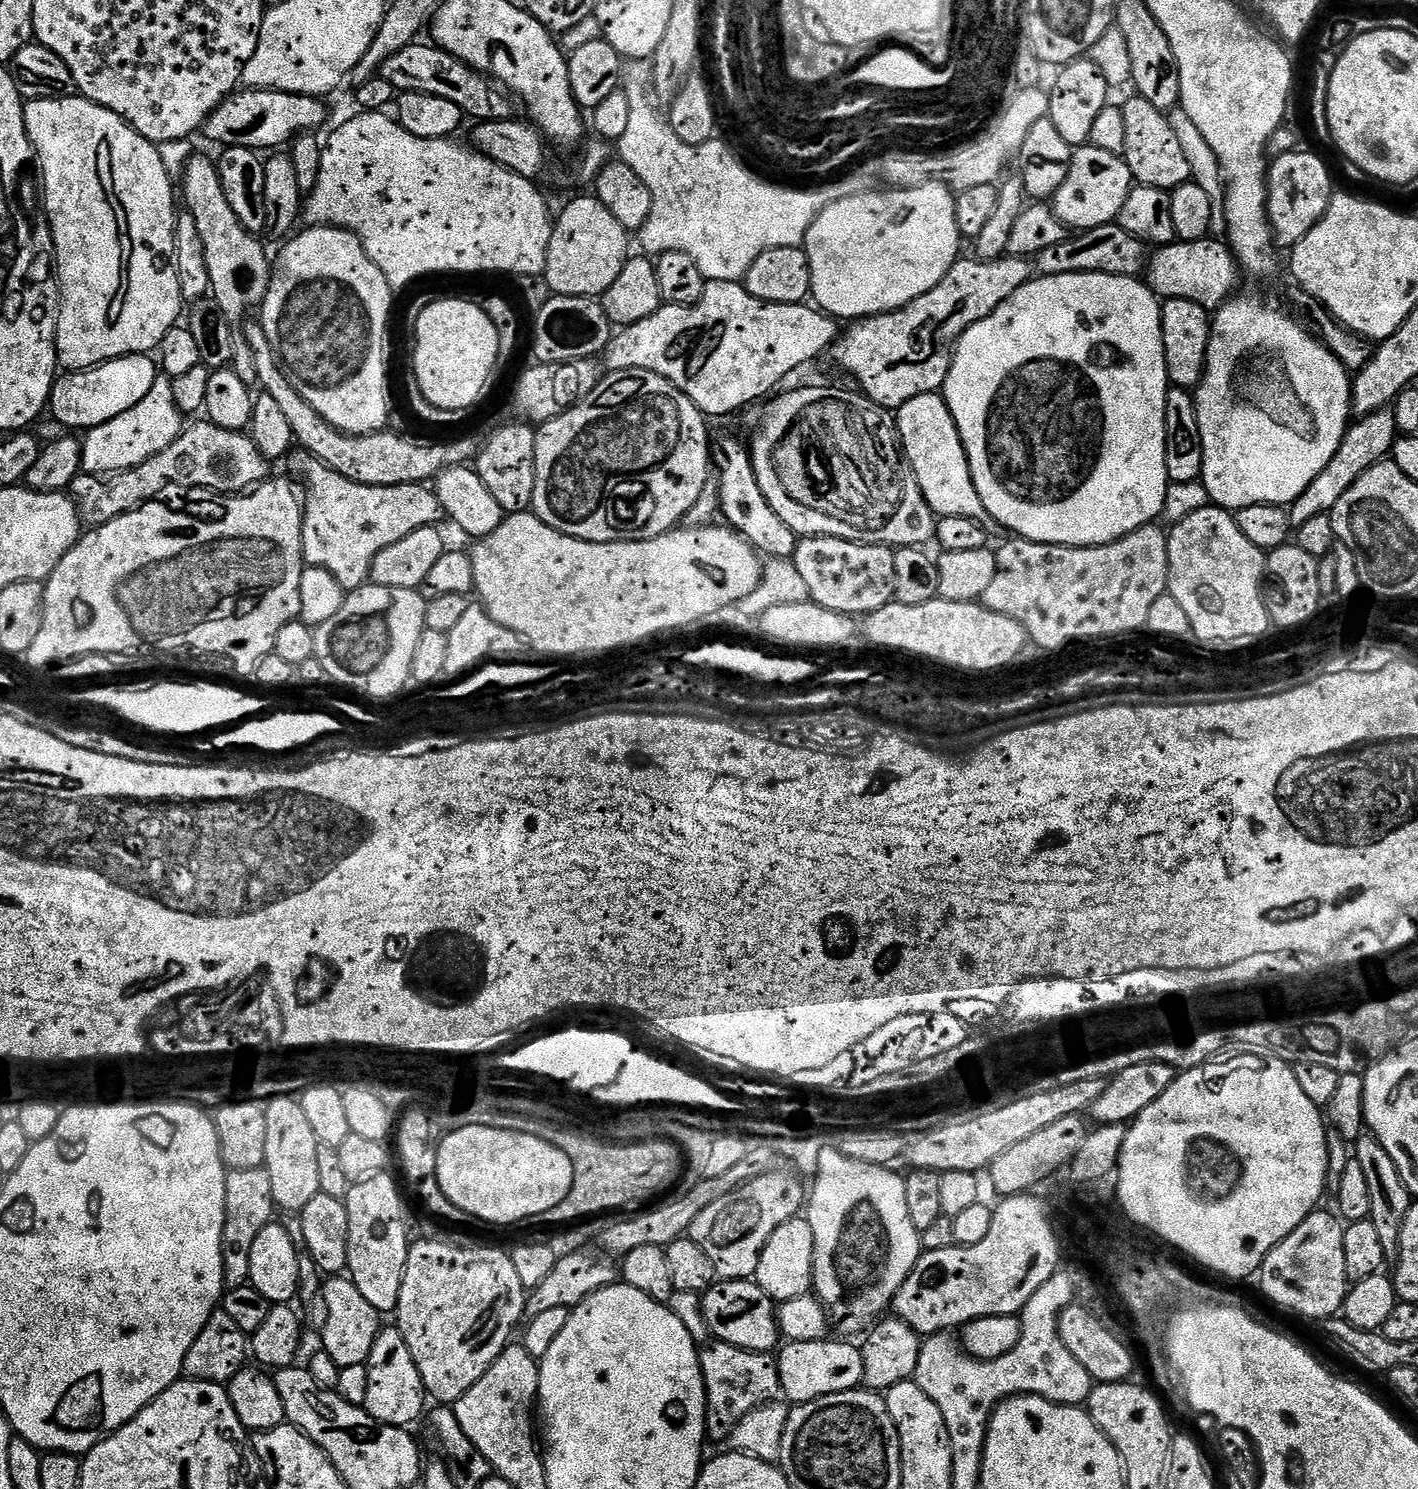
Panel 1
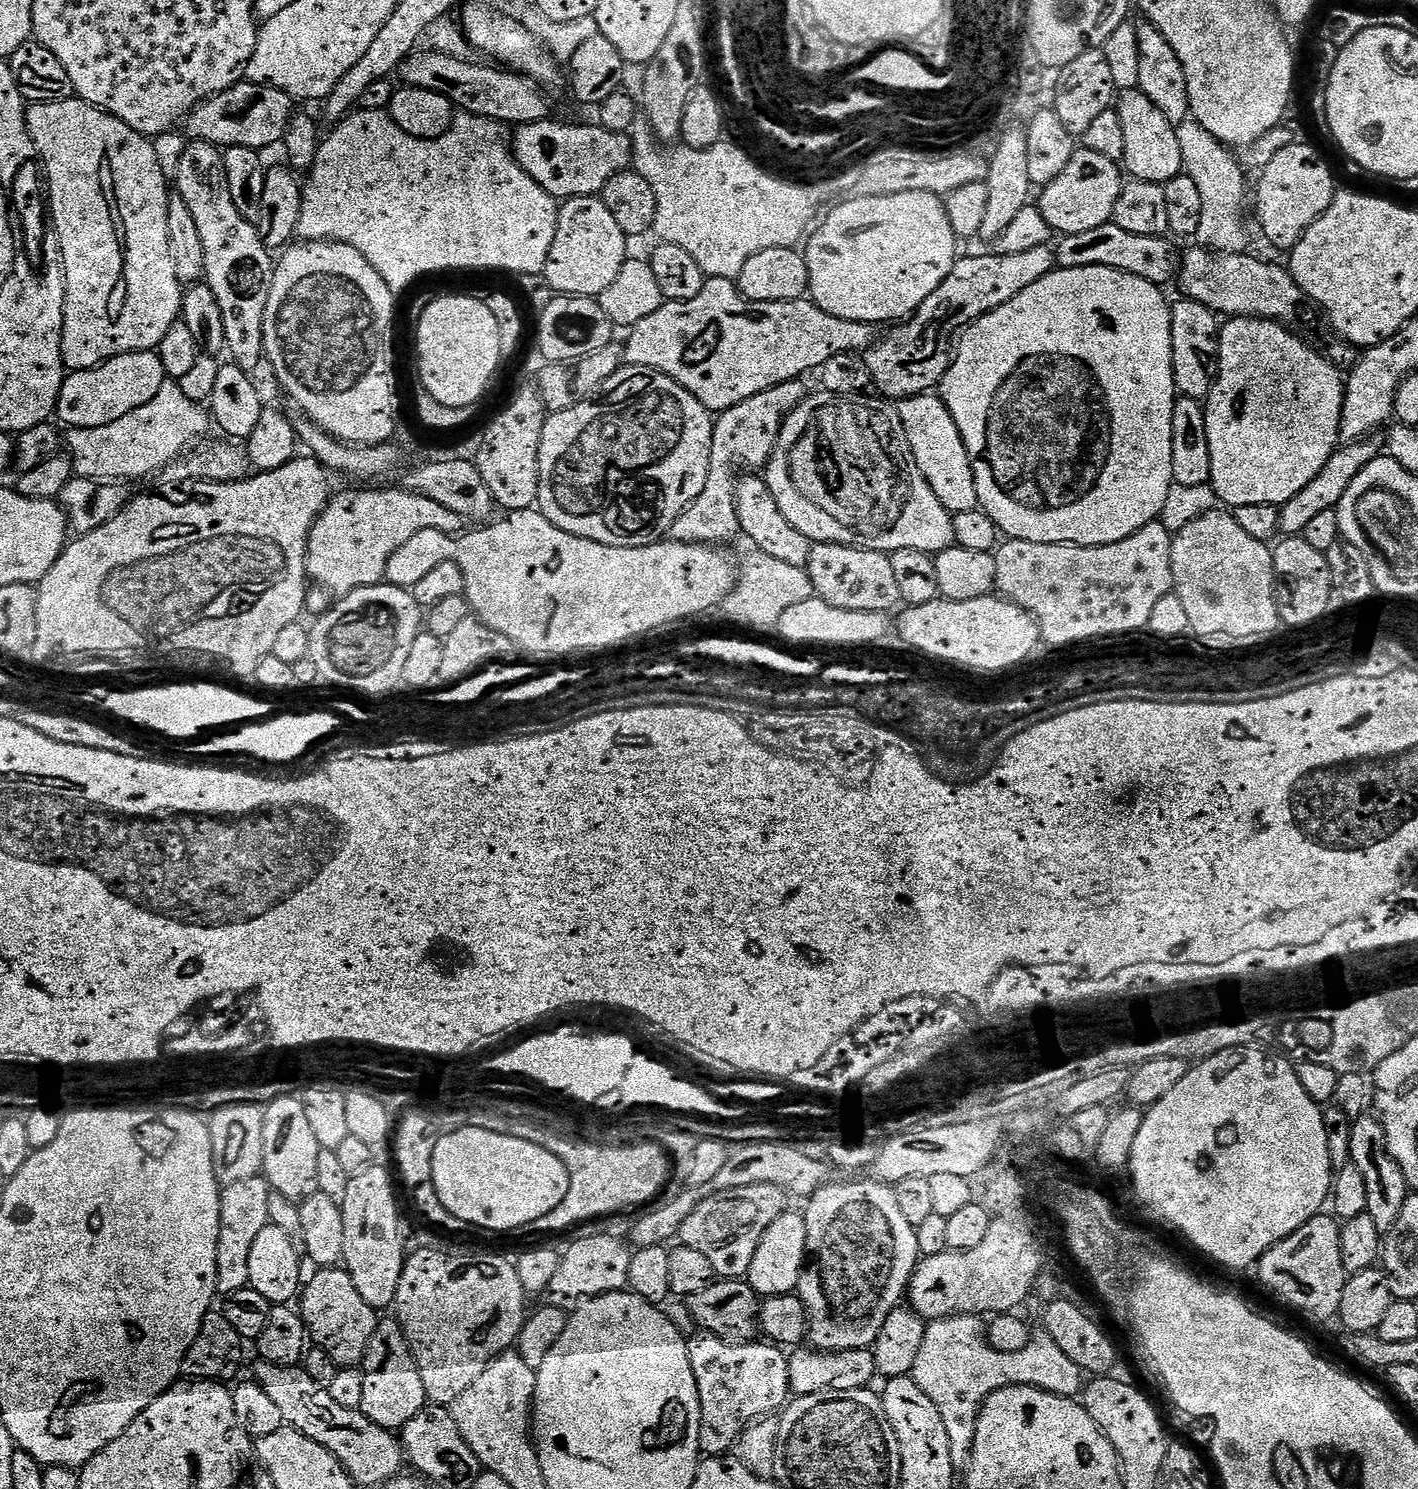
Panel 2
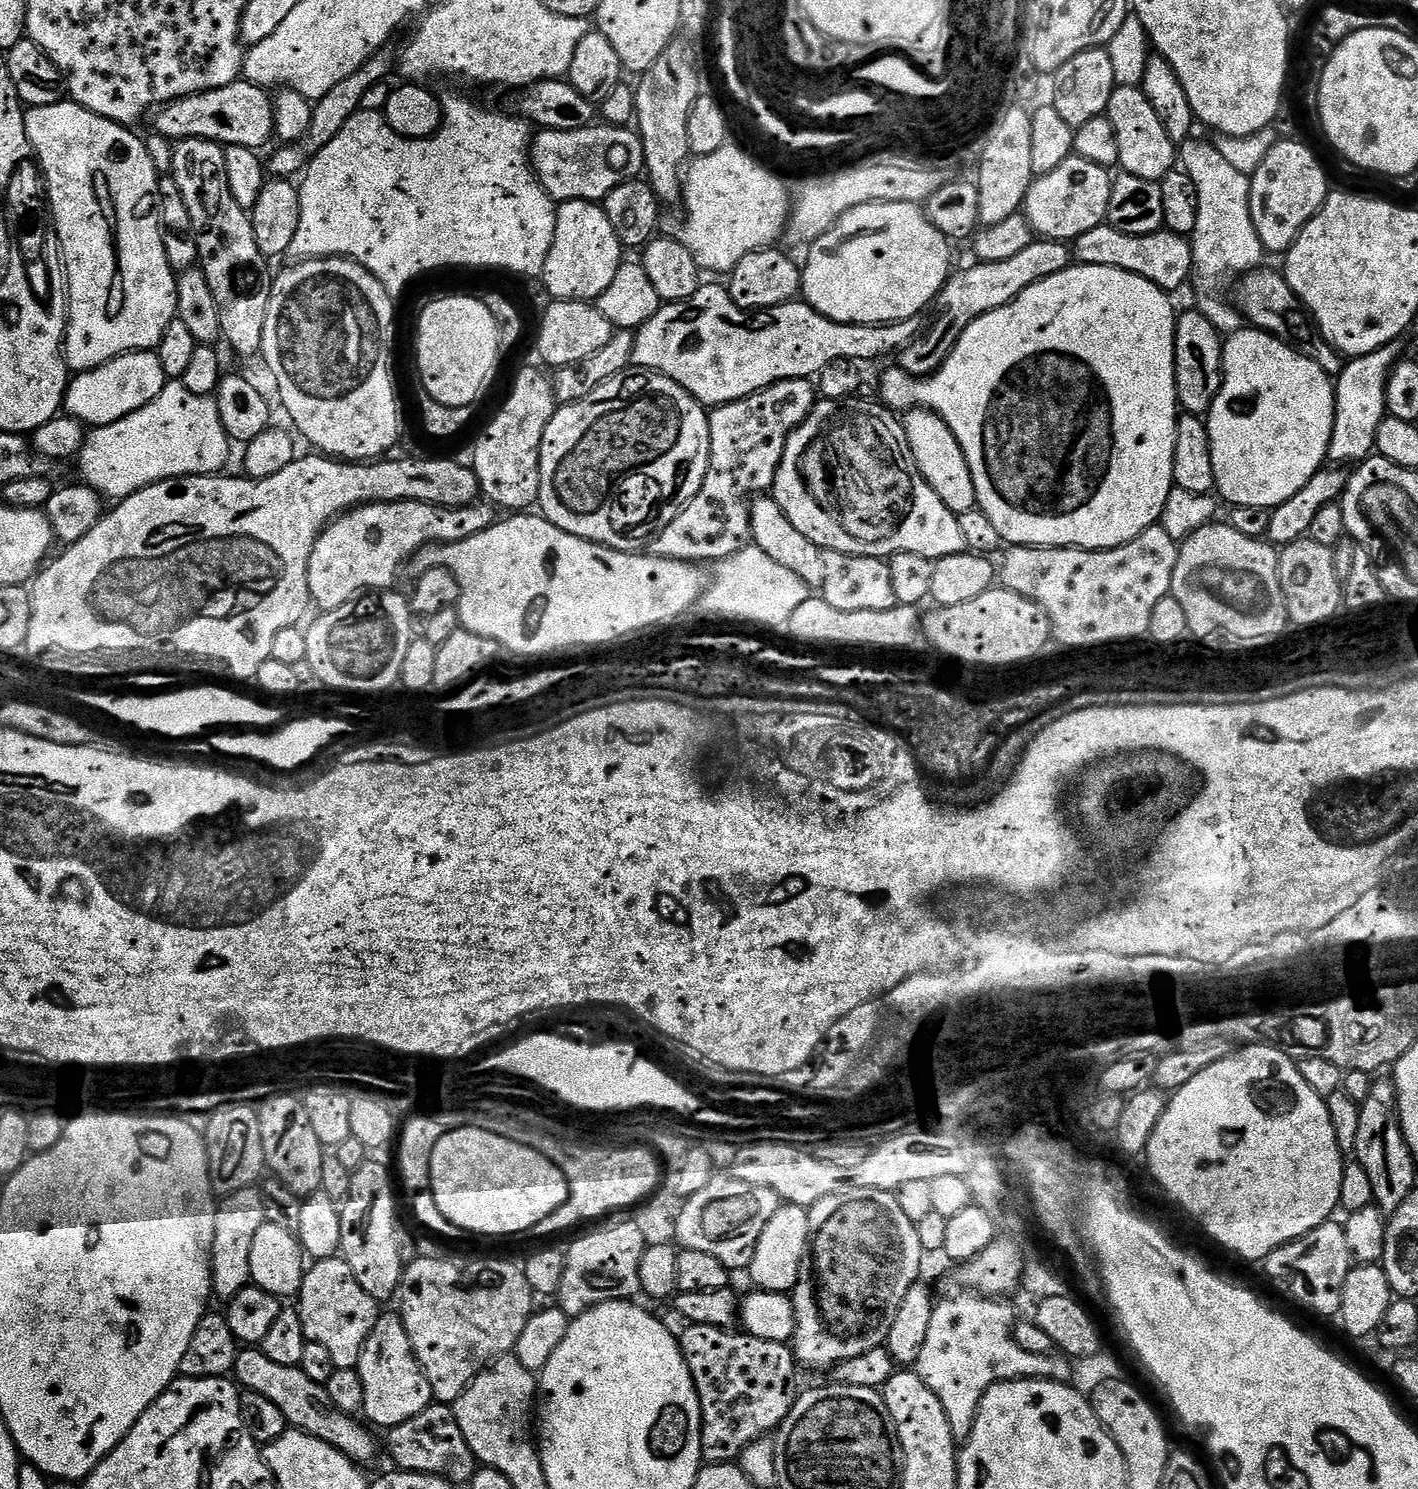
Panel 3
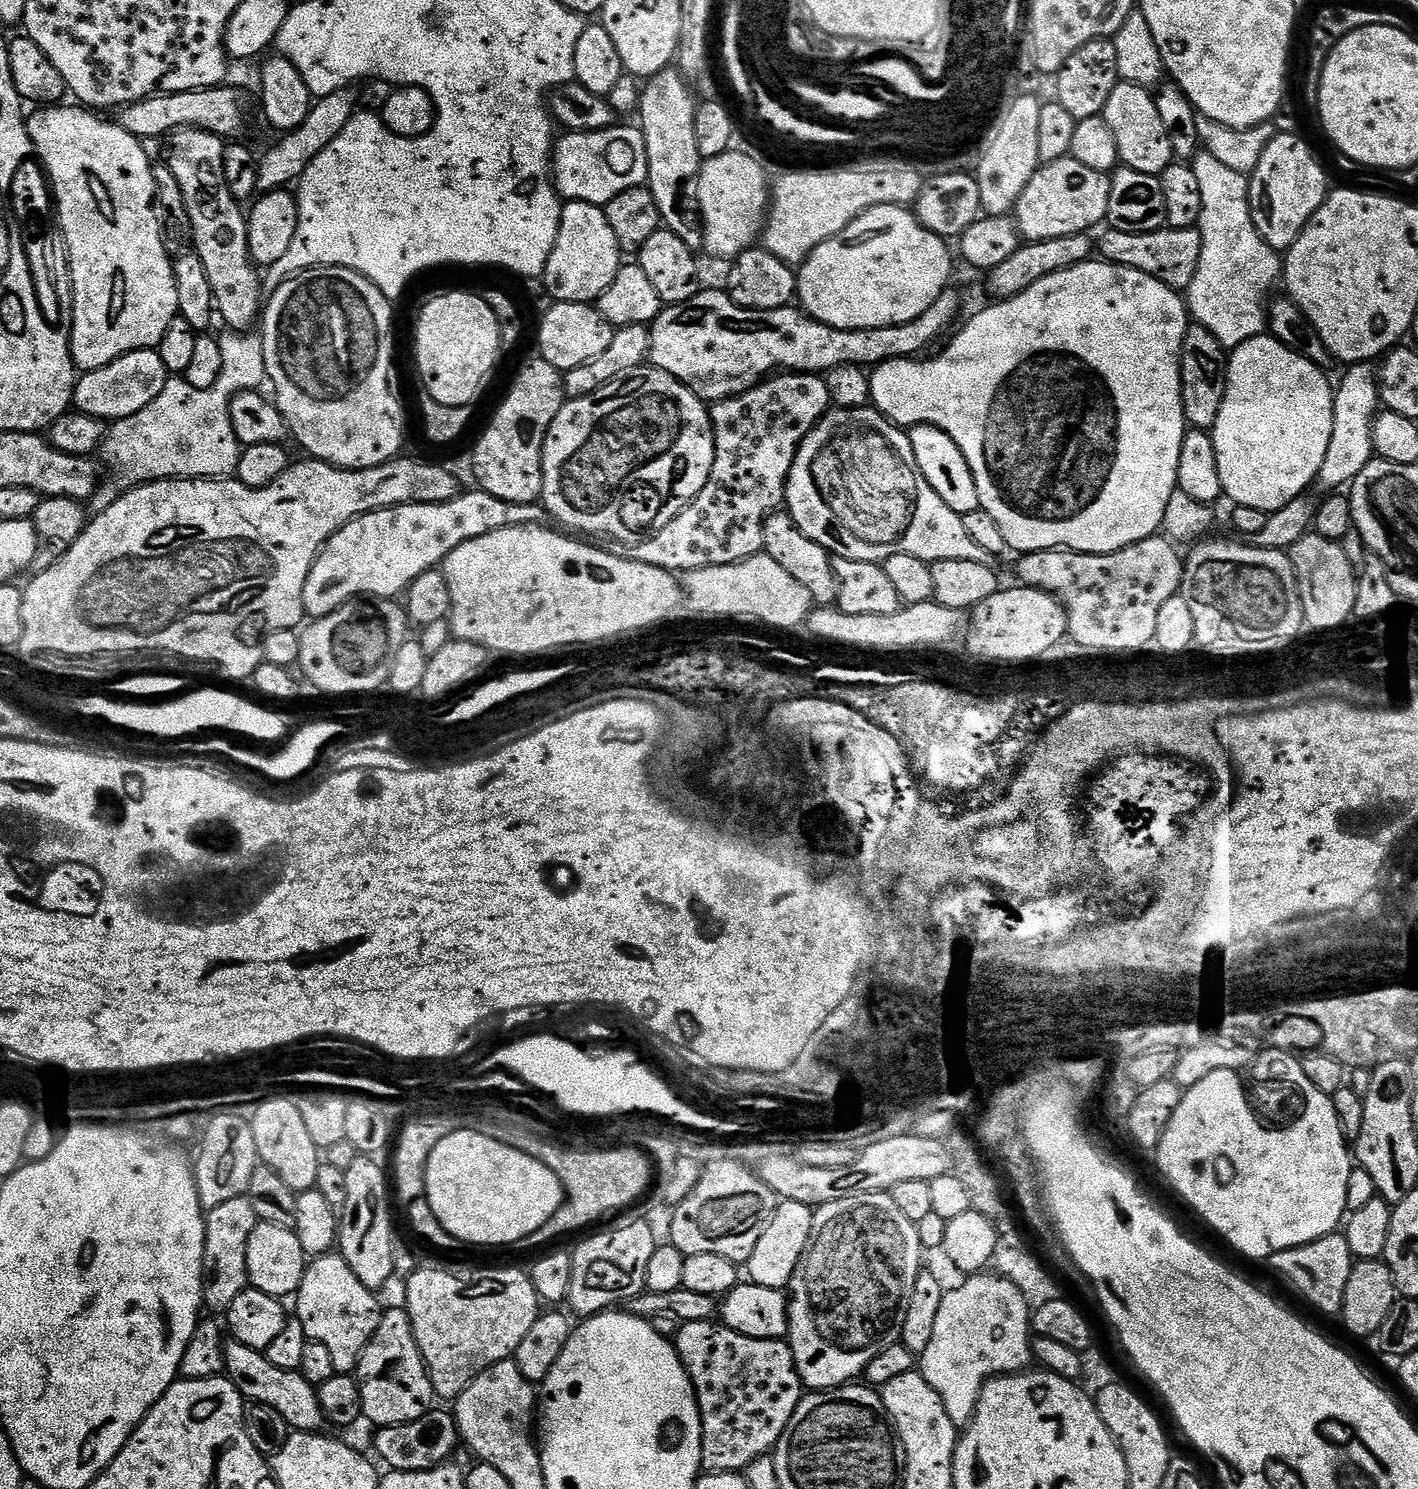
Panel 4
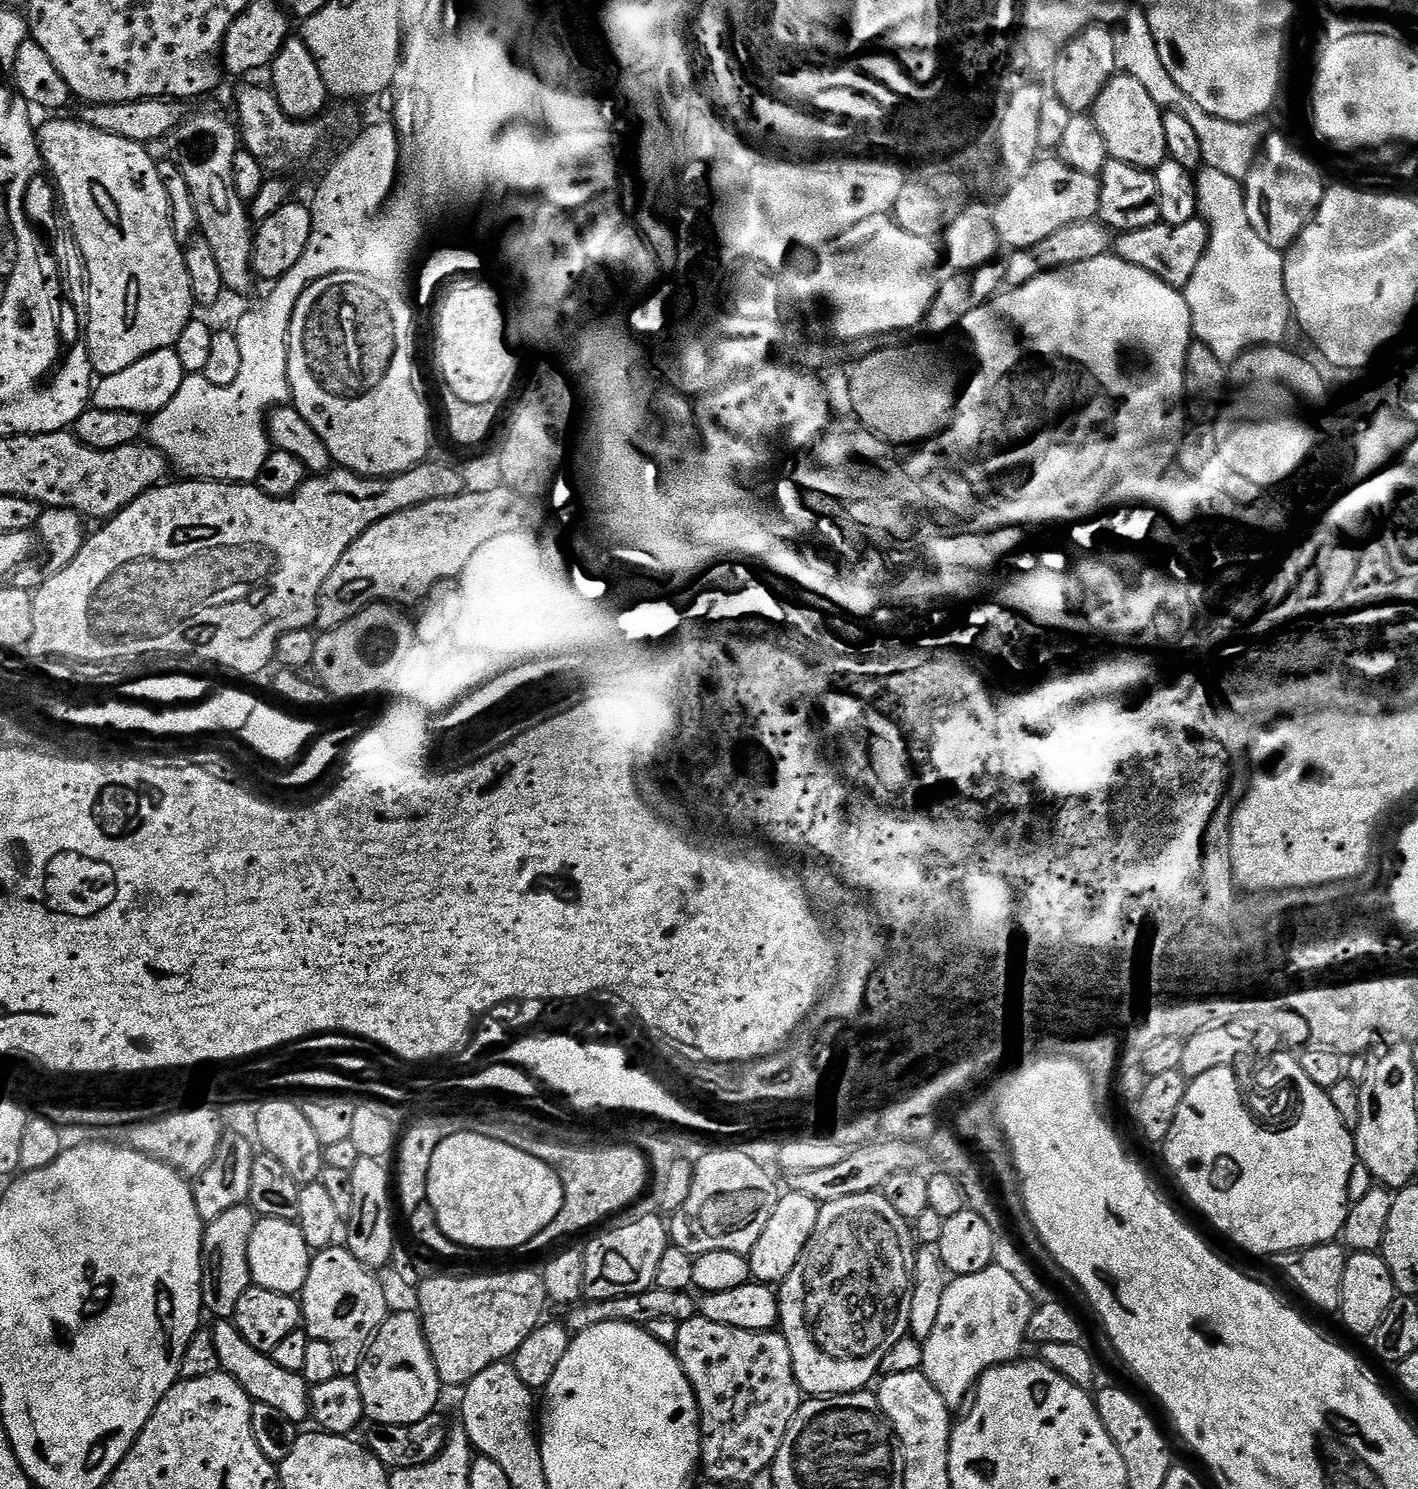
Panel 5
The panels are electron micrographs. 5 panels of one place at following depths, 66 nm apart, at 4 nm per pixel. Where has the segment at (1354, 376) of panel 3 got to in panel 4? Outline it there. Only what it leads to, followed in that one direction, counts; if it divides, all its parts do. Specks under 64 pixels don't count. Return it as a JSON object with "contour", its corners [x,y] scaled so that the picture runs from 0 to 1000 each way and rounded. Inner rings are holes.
{"contour":[[[967,244],[954,244],[950,248],[951,250],[946,254],[945,258],[941,259],[939,269],[941,270],[941,289],[938,294],[938,300],[935,302],[935,308],[931,314],[929,325],[934,328],[934,331],[939,332],[947,326],[953,326],[954,322],[963,316],[963,313],[969,308],[969,302],[968,300],[968,284],[970,283],[972,275],[974,273],[973,270],[973,259],[972,257],[972,250]]]}

